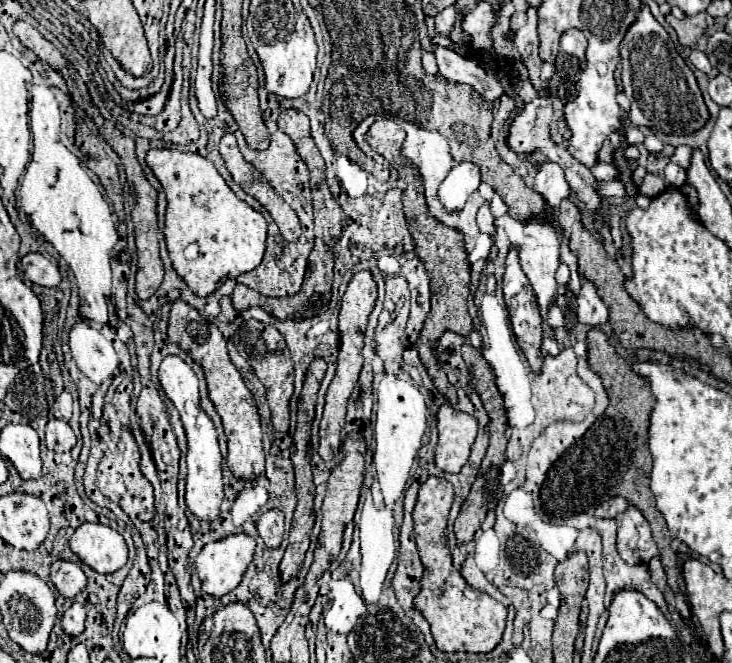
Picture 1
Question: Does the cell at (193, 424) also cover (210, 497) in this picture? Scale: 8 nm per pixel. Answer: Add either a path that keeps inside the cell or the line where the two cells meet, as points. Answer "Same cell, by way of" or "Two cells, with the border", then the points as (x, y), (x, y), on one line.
Same cell, by way of (208, 461)

